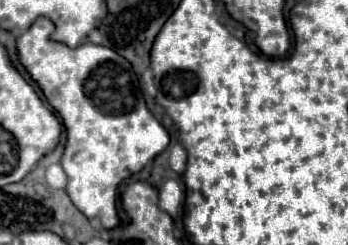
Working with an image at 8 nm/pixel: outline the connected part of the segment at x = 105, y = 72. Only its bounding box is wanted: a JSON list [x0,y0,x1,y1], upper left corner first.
[18,17,170,229]

